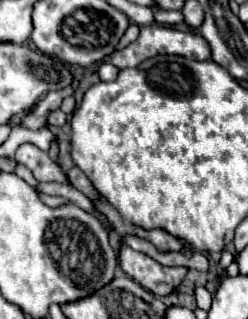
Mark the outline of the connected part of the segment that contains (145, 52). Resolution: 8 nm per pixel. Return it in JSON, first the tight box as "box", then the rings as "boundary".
{"box":[109,24,211,70],"boundary":[[[151,24],[151,26],[141,26],[139,38],[129,46],[125,46],[123,50],[115,50],[109,56],[109,62],[123,70],[139,66],[143,60],[157,54],[177,54],[191,60],[211,58],[209,42],[205,42],[201,34],[191,34],[169,26]]]}

